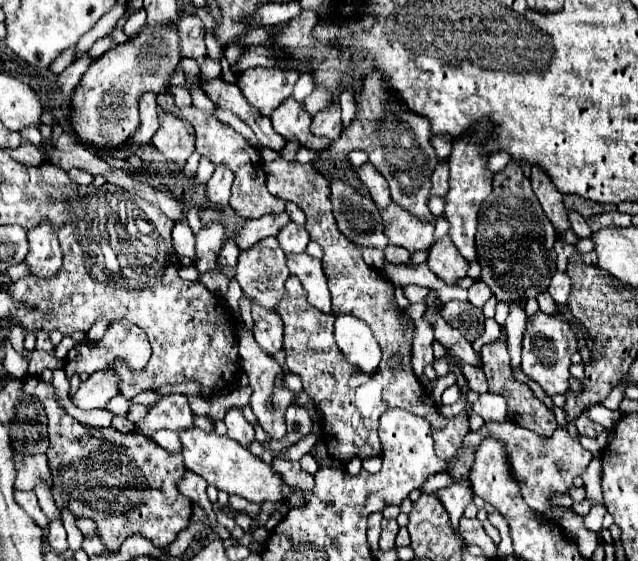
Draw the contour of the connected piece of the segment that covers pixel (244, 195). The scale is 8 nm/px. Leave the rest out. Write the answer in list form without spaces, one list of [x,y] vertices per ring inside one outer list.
[[[161,91],[157,95],[157,105],[161,109],[173,111],[177,117],[187,119],[195,127],[197,151],[201,153],[201,157],[211,159],[215,165],[225,163],[229,169],[233,169],[235,181],[233,181],[233,187],[231,187],[231,207],[235,209],[237,215],[241,215],[245,219],[257,219],[257,217],[267,215],[267,213],[281,213],[281,211],[285,211],[285,201],[277,199],[275,195],[271,195],[267,191],[267,187],[265,187],[265,171],[263,171],[263,165],[261,165],[263,161],[261,161],[261,155],[259,155],[257,147],[253,147],[247,139],[243,139],[235,129],[223,125],[213,115],[203,113],[195,105],[177,109],[175,103],[173,103],[173,95],[169,91]]]

